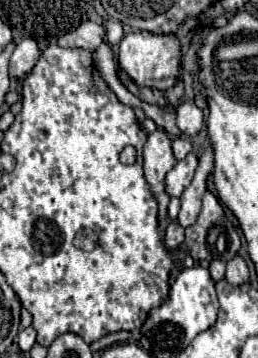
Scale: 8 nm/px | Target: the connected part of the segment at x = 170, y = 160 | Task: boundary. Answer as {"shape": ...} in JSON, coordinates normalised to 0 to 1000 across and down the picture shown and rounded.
{"shape":[[[601,363],[578,374],[562,419],[562,503],[593,536],[593,553],[616,570],[616,620],[640,631],[655,620],[647,609],[647,575],[655,575],[655,542],[640,536],[640,492],[678,464],[678,436],[663,419],[663,391],[632,363]]]}

